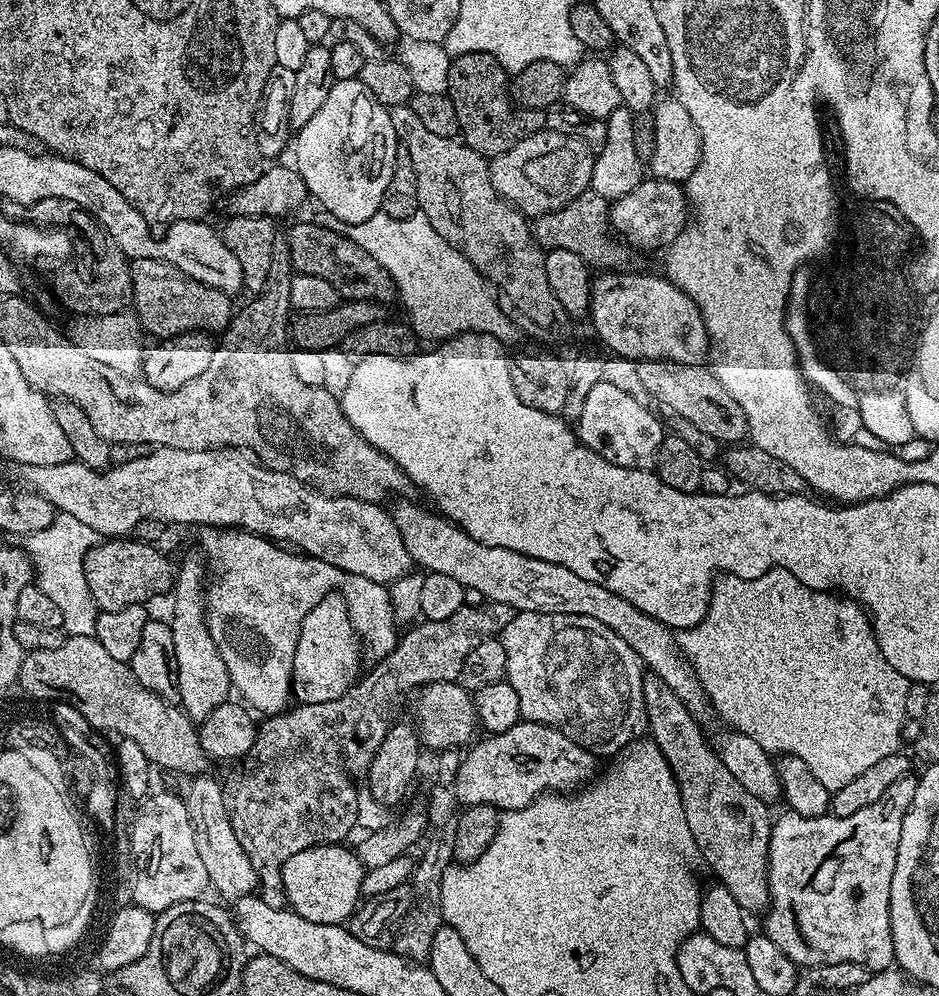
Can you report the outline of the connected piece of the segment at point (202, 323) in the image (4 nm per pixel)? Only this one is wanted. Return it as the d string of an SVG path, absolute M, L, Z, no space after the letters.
M142 258L131 261L132 304L139 325L152 338L171 338L183 332L220 334L228 327L234 315L233 297L227 292L206 286L184 272L179 272L173 264L163 264L161 260Z

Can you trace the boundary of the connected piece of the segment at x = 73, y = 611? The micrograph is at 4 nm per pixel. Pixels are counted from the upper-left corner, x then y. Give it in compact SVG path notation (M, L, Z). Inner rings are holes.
M62 512L57 513L46 530L33 532L24 544L25 552L32 558L35 583L61 611L62 629L68 636L93 636L96 633L98 609L86 585L84 562L88 550L99 542L95 530L83 525L74 515Z

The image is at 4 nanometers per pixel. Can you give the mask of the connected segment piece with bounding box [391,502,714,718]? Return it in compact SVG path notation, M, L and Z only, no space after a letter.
M400 502L397 508L391 509L392 520L402 534L402 542L406 542L413 565L420 567L421 564L425 573L447 574L449 578L462 582L465 590L472 591L473 588L485 601L509 604L517 612L582 614L594 618L620 636L651 675L666 682L691 716L703 718L713 715L714 709L708 702L708 695L691 665L677 651L670 629L662 622L650 618L638 610L638 606L630 606L626 598L618 598L618 594L598 586L598 582L578 578L578 574L574 574L574 570L566 570L566 566L542 562L542 558L530 558L514 550L480 544L461 530L459 524L452 523L443 515L435 511L427 512L416 504L404 503L408 502Z

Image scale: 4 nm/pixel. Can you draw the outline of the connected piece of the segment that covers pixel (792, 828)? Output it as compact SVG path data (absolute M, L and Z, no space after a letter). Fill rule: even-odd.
M912 774L898 778L876 802L862 806L858 814L775 817L768 843L769 902L762 916L762 932L797 966L810 969L830 962L858 962L869 973L893 967L896 956L890 926L890 882L894 878L904 814L914 798L916 781Z

